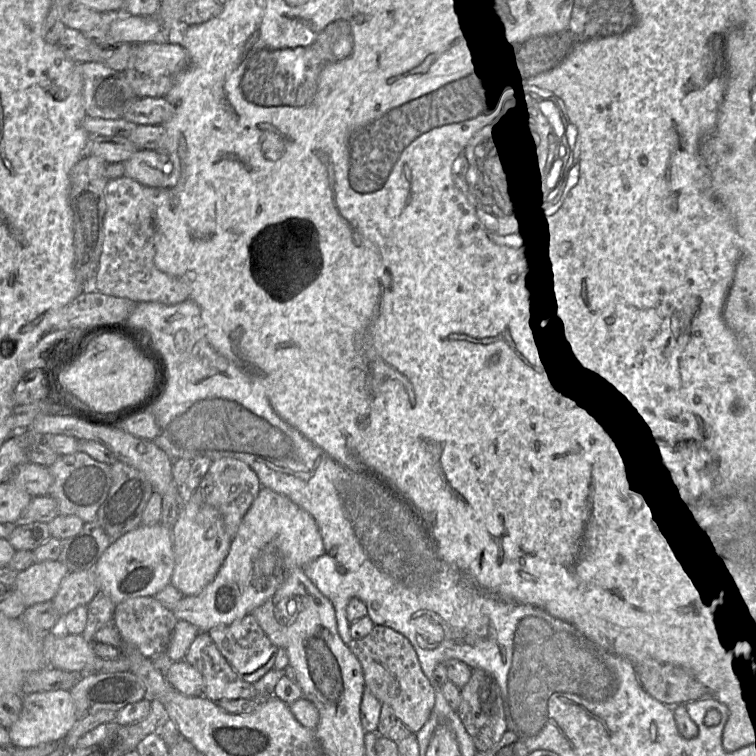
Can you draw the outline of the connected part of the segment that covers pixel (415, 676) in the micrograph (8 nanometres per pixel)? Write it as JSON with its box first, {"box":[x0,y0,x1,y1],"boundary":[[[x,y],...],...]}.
{"box":[348,625,435,734],"boundary":[[[374,625],[372,631],[348,644],[359,660],[364,675],[364,688],[381,703],[388,704],[397,719],[415,734],[429,719],[435,705],[435,690],[423,673],[417,653],[409,640],[399,632],[383,625]]]}

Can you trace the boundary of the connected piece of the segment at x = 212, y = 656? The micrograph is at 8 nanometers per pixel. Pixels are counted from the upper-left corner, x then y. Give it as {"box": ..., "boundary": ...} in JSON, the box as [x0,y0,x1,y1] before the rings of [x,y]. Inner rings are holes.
{"box":[184,632,258,702],"boundary":[[[199,632],[184,660],[195,667],[203,677],[203,696],[218,702],[221,699],[258,699],[254,684],[243,680],[223,657],[208,632]]]}

